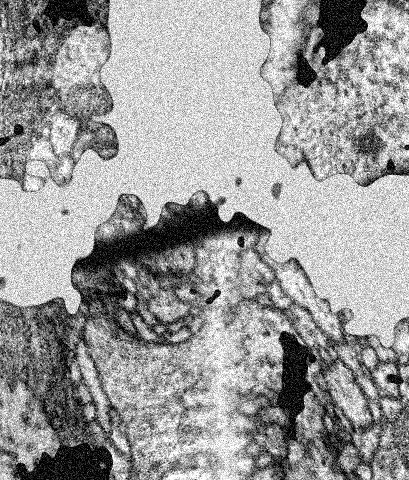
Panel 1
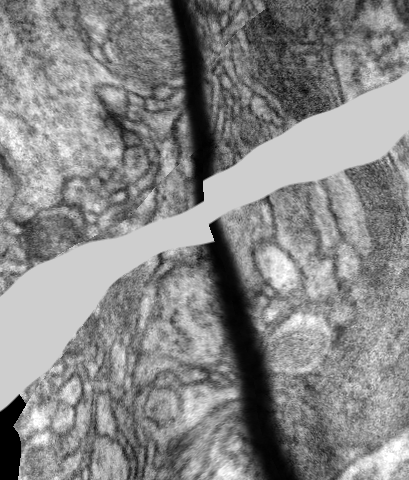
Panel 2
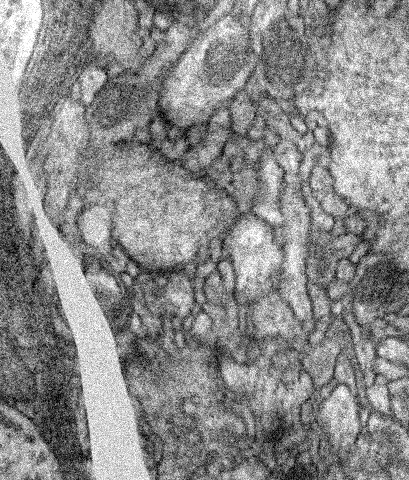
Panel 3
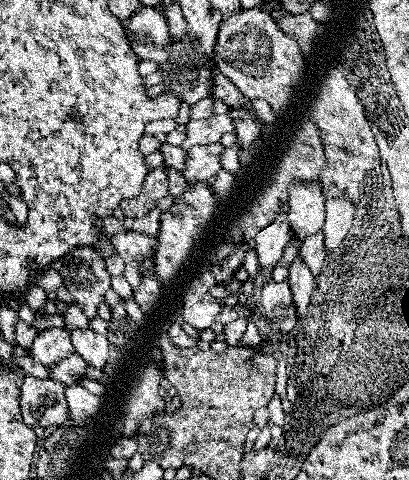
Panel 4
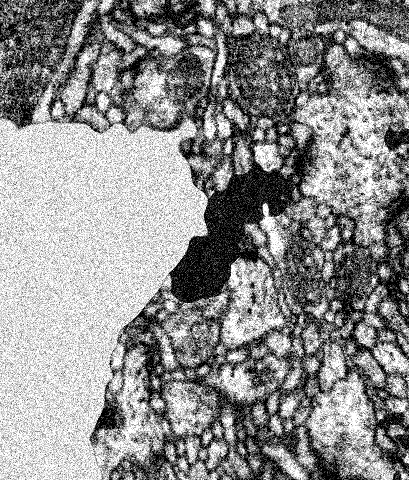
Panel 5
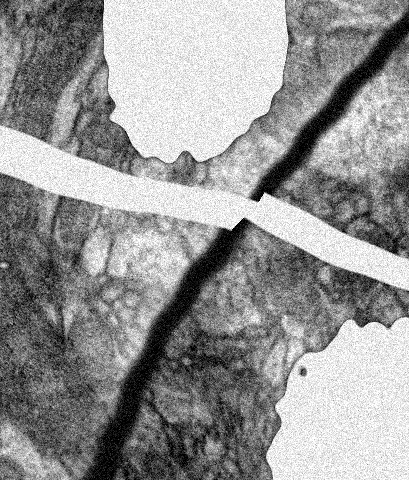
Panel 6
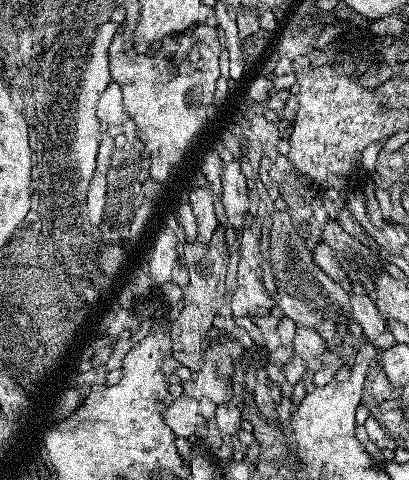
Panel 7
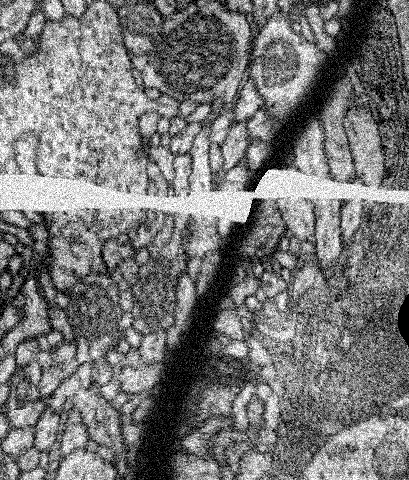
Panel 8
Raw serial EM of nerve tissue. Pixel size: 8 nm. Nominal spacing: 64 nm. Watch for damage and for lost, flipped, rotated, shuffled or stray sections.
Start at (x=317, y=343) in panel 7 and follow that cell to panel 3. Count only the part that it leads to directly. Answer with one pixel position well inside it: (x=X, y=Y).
(x=320, y=301)

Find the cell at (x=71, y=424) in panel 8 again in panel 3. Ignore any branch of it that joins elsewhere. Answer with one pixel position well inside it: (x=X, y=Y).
(x=344, y=373)

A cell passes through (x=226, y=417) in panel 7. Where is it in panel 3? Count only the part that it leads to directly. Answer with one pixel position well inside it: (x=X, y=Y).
(x=254, y=478)

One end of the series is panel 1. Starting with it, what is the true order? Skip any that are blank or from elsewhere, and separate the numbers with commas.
1, 4, 3, 8, 2, 5, 6, 7

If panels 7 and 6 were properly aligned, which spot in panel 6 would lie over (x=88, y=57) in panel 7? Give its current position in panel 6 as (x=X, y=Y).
(x=96, y=25)

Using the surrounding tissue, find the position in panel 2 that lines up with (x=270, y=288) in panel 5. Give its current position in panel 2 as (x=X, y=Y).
(x=153, y=305)

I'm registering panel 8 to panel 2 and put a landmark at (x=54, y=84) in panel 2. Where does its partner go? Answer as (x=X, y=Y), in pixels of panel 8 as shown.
(x=103, y=124)

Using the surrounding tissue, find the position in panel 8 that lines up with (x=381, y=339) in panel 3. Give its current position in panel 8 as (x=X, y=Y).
(x=80, y=378)

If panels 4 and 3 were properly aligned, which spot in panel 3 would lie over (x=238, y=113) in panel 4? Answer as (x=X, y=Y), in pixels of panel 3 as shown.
(x=248, y=109)

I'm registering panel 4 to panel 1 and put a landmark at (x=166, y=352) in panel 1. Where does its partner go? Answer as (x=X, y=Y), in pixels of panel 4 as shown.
(x=212, y=356)

